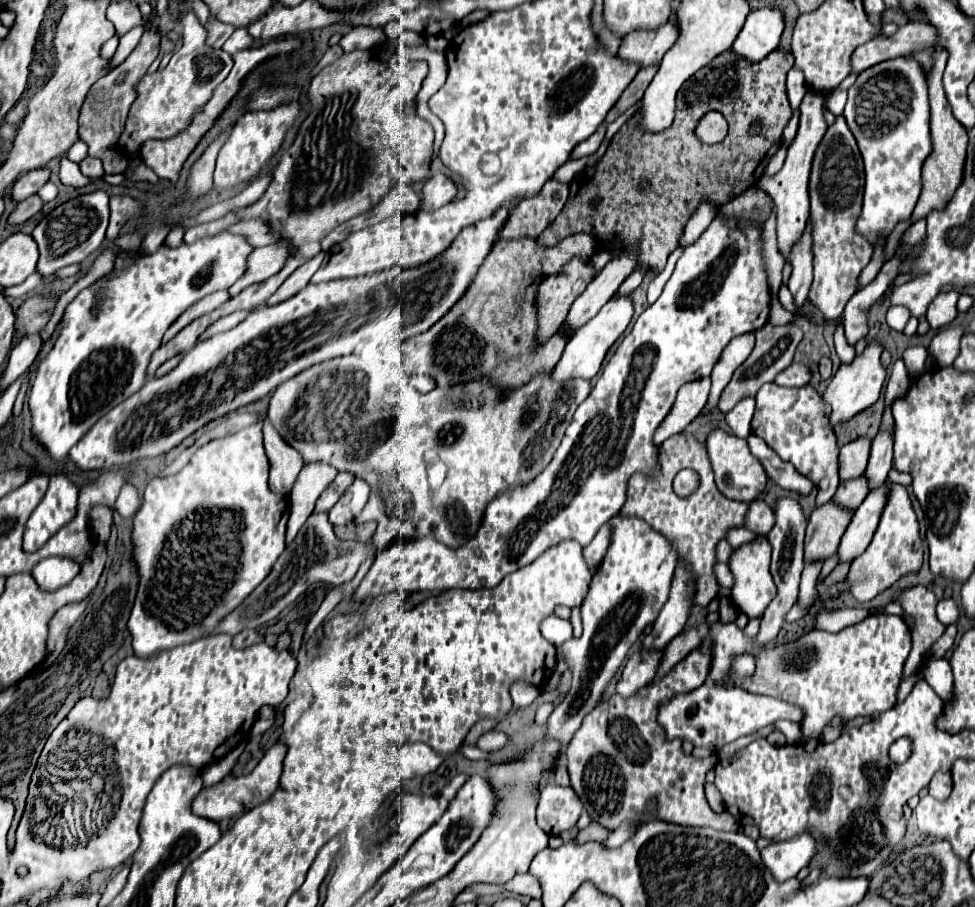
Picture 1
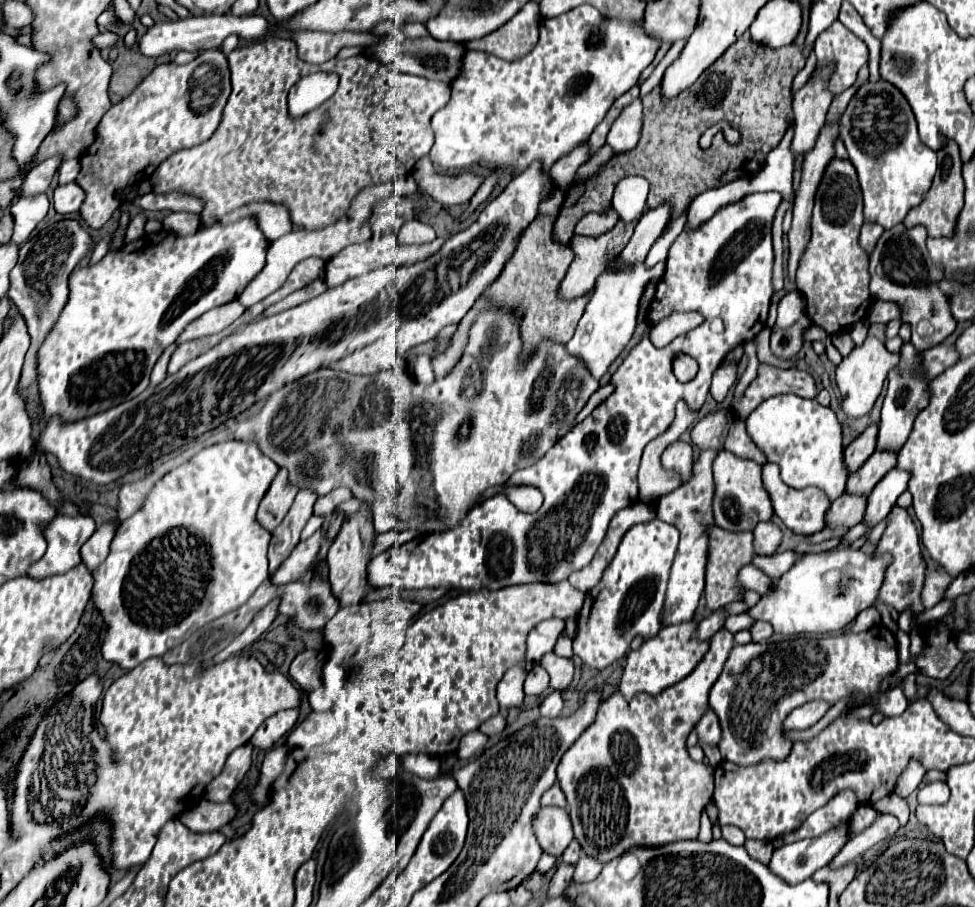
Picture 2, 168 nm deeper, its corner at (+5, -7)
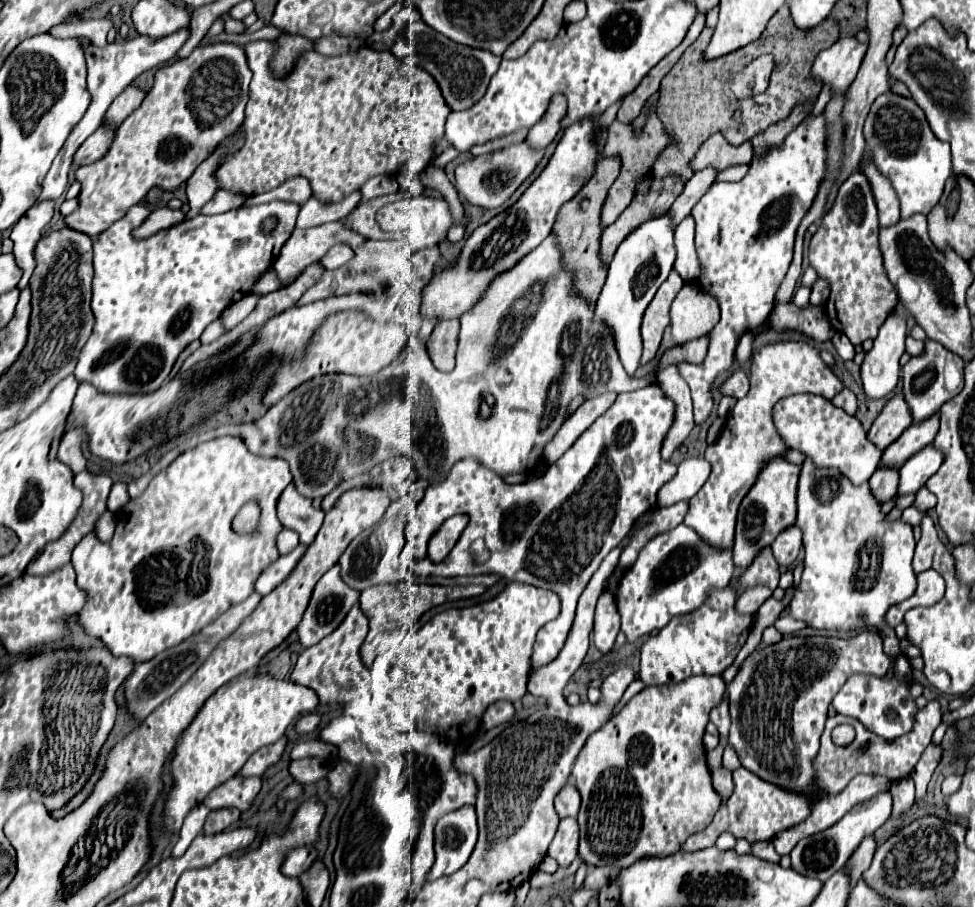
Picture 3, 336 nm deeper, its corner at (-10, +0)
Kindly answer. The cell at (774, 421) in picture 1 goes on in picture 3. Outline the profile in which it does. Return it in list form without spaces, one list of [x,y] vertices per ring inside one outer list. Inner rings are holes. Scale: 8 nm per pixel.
[[[810,393],[784,397],[774,405],[772,419],[786,447],[798,449],[800,453],[810,457],[820,469],[838,469],[854,485],[868,481],[880,463],[882,451],[866,439],[862,423],[854,415],[848,415],[844,409],[832,405],[832,401],[826,397]]]

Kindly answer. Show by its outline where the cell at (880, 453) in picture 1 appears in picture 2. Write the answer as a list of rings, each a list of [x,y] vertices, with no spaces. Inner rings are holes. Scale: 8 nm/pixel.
[[[903,344],[899,350],[901,358],[899,364],[889,372],[889,388],[883,400],[883,410],[881,410],[881,422],[879,422],[879,438],[877,438],[877,450],[901,450],[901,446],[905,444],[905,440],[909,438],[911,426],[913,426],[913,418],[917,416],[917,410],[921,410],[921,406],[927,406],[927,398],[925,398],[925,386],[929,384],[923,376],[917,374],[919,364],[921,364],[921,352],[917,352],[913,348],[913,344]]]

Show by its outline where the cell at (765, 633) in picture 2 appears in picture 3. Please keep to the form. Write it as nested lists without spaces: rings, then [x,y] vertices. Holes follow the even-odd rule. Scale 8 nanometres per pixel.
[[[780,615],[778,619],[776,619],[776,623],[774,623],[774,627],[782,633],[782,635],[792,635],[794,631],[798,631],[798,629],[802,629],[802,627],[806,627],[806,623],[800,623],[800,621],[796,621],[796,619],[792,619],[790,615]]]

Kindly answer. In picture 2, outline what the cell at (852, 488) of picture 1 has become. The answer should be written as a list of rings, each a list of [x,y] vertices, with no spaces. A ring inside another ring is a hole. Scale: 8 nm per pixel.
[[[875,450],[873,456],[849,476],[847,480],[847,492],[851,494],[869,494],[875,484],[897,464],[897,452],[887,450]]]

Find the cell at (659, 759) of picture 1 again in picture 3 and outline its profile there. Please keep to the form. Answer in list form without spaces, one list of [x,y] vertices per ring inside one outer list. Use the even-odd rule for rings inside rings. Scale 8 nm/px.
[[[720,675],[688,677],[670,685],[648,685],[586,739],[572,767],[572,777],[582,795],[578,813],[580,857],[588,865],[620,869],[644,855],[672,855],[682,849],[692,833],[708,827],[720,809],[720,795],[712,785],[712,771],[706,763],[702,737],[706,733],[708,713],[722,703],[724,691],[726,683]]]

